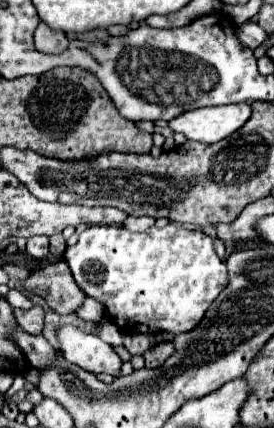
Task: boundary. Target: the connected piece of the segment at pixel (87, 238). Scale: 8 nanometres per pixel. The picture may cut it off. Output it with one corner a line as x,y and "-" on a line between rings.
168,223
164,229
150,227
144,233
132,233
120,225
88,227
80,233
78,243
66,249
64,259
80,289
88,297
100,301
108,317
118,319
114,323
124,333
170,331
174,335
180,335
188,329
194,329
204,319
208,305
212,305
212,301
220,295
224,285
228,285
228,271
216,255
212,237
208,237
202,231
184,229
176,223

